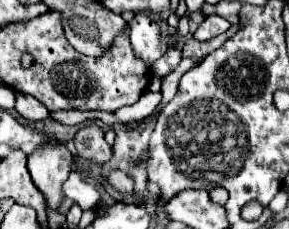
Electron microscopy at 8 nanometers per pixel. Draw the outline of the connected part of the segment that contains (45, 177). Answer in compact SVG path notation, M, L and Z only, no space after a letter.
M39 148L29 156L29 174L37 190L45 196L45 204L51 210L59 210L65 194L61 190L63 182L69 178L71 152L63 148Z

